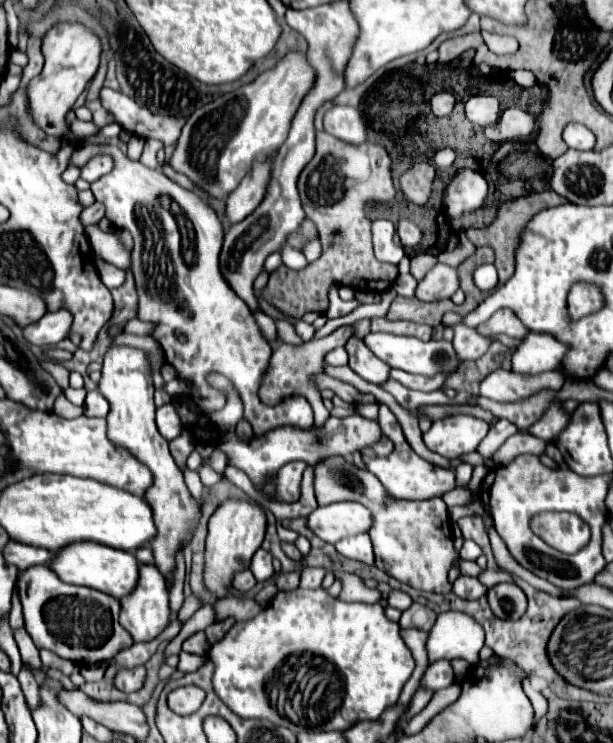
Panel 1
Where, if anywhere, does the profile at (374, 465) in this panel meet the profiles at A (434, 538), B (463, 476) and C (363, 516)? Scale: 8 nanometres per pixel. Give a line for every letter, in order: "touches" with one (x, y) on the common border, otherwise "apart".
A: touches (394, 496)
B: touches (455, 477)
C: apart

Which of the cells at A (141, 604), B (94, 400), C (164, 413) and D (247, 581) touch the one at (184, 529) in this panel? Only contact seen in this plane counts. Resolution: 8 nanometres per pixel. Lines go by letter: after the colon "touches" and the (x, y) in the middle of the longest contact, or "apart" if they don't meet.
A: touches (162, 575)
B: touches (106, 401)
C: touches (157, 427)
D: apart

